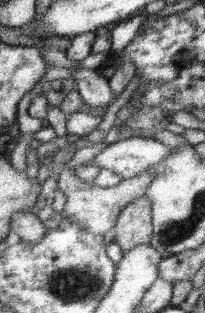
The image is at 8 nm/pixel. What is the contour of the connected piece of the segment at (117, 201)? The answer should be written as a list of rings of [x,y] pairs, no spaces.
[[[63,170],[58,178],[58,190],[64,193],[66,197],[66,205],[62,211],[62,216],[72,220],[74,224],[79,224],[81,228],[85,228],[87,232],[91,232],[98,236],[104,235],[112,230],[117,223],[117,216],[122,212],[122,209],[128,204],[142,198],[146,194],[146,190],[150,188],[154,180],[154,175],[150,170],[142,172],[142,174],[123,180],[118,186],[112,188],[102,188],[95,184],[87,184],[80,180],[73,170]]]

